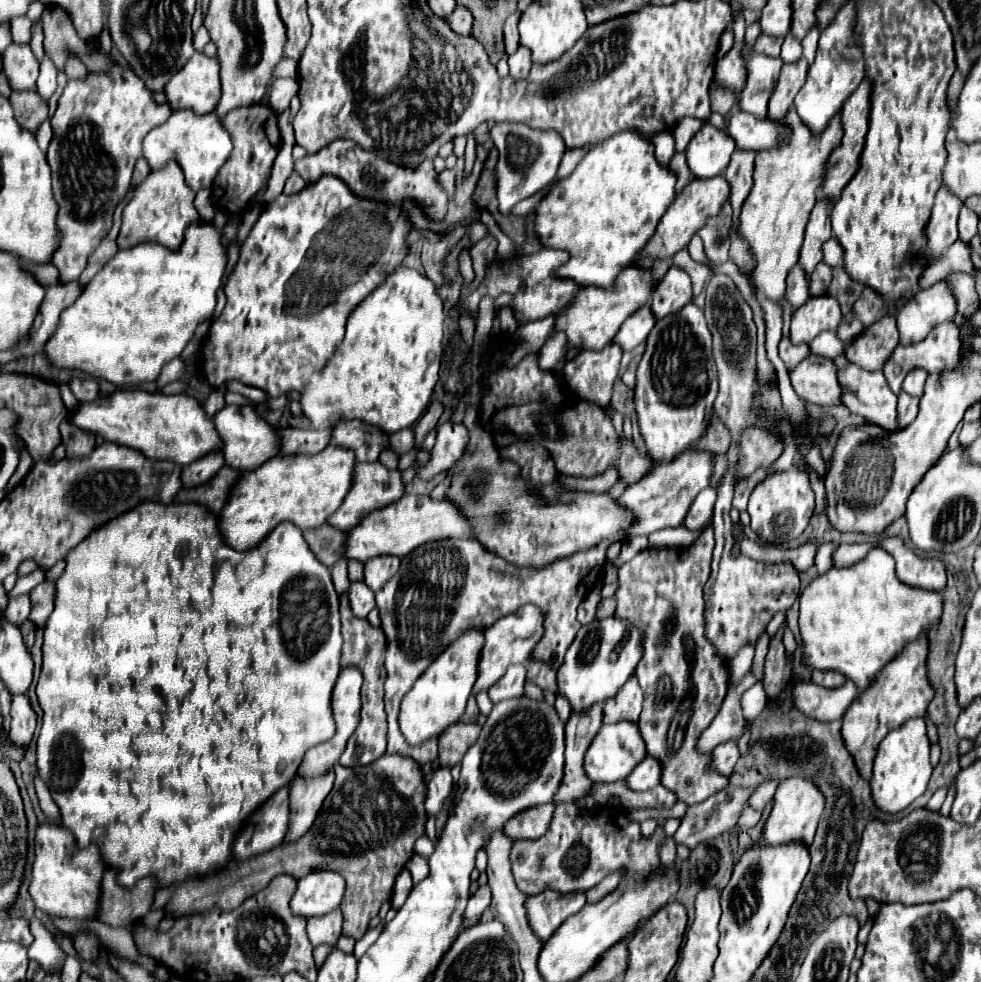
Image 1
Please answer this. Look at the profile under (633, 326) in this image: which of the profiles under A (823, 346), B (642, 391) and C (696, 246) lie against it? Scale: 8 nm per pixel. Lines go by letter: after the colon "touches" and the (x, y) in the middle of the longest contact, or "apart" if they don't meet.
A: apart
B: touches (650, 330)
C: apart

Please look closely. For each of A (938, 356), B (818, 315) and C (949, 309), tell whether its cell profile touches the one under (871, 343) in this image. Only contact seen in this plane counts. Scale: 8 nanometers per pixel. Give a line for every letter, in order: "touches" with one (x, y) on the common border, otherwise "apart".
A: touches (890, 356)
B: apart
C: touches (896, 327)

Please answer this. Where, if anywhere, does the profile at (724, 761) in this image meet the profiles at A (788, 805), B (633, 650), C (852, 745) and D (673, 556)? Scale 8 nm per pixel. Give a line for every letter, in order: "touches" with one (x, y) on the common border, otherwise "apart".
A: apart
B: apart
C: apart
D: touches (714, 770)

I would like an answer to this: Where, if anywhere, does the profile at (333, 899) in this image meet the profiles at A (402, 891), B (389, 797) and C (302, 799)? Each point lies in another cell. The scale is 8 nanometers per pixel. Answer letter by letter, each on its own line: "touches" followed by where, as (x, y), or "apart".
A: apart
B: touches (335, 872)
C: apart

